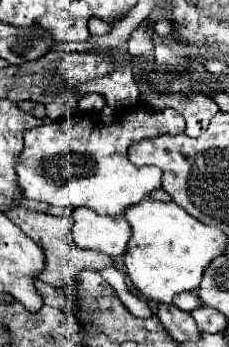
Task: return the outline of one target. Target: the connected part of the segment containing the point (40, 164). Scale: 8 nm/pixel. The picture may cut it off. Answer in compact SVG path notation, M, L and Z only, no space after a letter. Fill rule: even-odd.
M120 109L110 117L100 113L82 115L76 121L54 121L50 125L32 127L24 133L24 149L18 155L16 177L18 187L26 199L44 201L56 207L90 207L100 215L122 215L126 207L136 205L142 197L150 195L152 189L160 187L162 171L158 167L134 167L126 159L126 151L132 143L142 141L146 137L156 137L162 133L178 135L184 133L184 117L174 109L152 111L152 109Z

